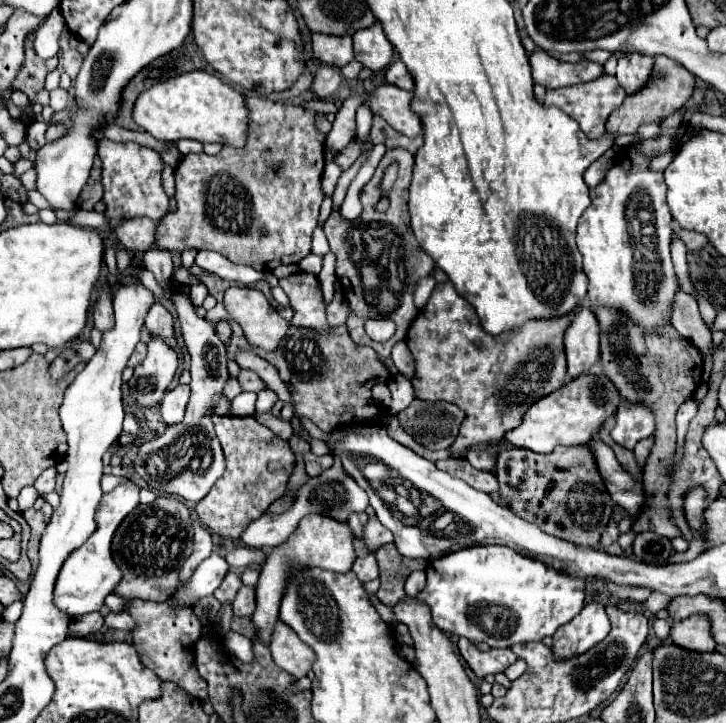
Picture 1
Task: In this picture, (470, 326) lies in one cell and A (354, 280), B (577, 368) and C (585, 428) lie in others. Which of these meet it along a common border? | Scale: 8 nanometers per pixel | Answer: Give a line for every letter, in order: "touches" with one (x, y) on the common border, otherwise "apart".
A: touches (410, 324)
B: touches (563, 343)
C: touches (531, 407)

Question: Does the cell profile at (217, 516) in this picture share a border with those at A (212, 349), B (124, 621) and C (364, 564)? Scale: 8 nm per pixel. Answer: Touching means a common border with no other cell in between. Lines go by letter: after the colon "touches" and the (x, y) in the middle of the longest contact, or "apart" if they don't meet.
A: touches (224, 458)
B: apart
C: apart

